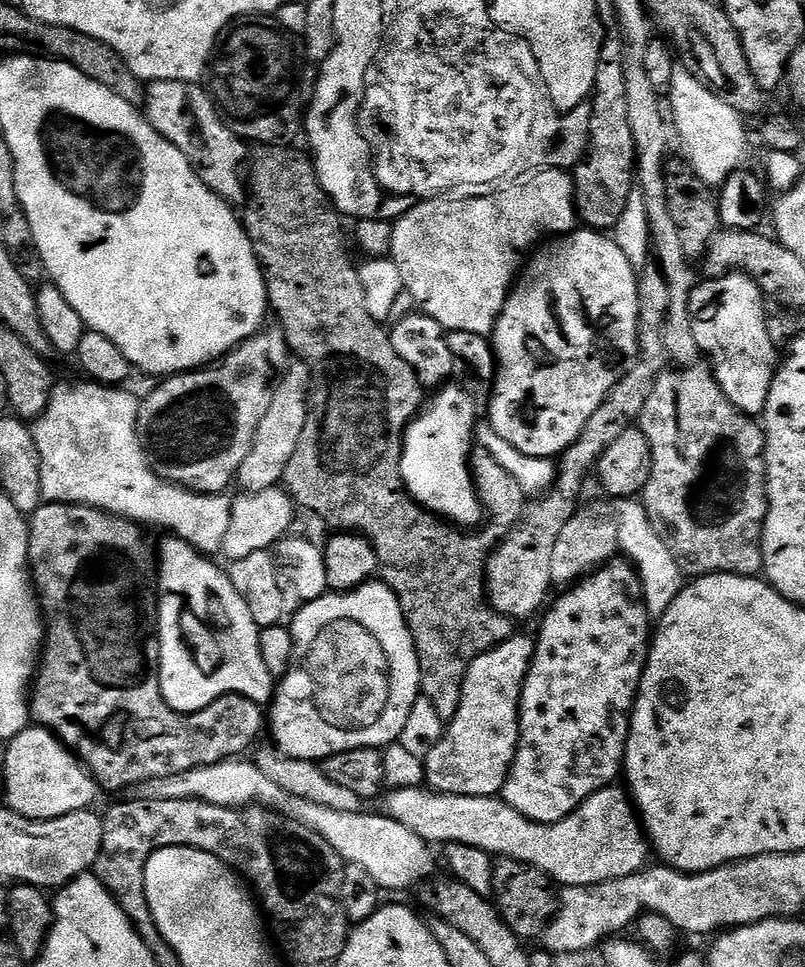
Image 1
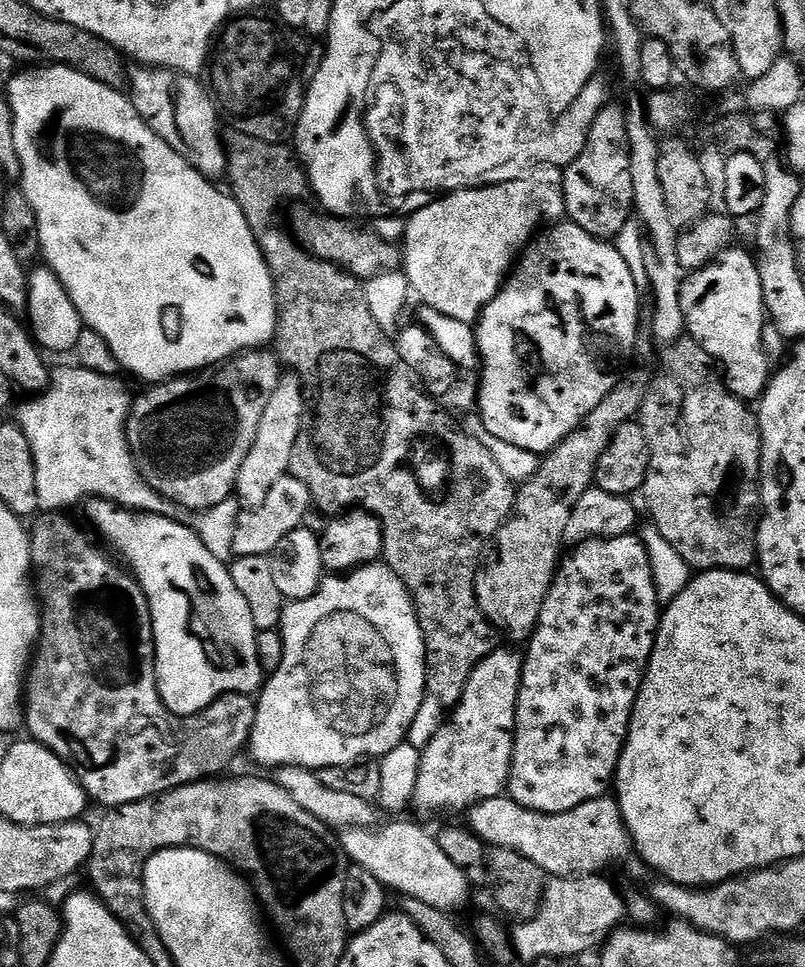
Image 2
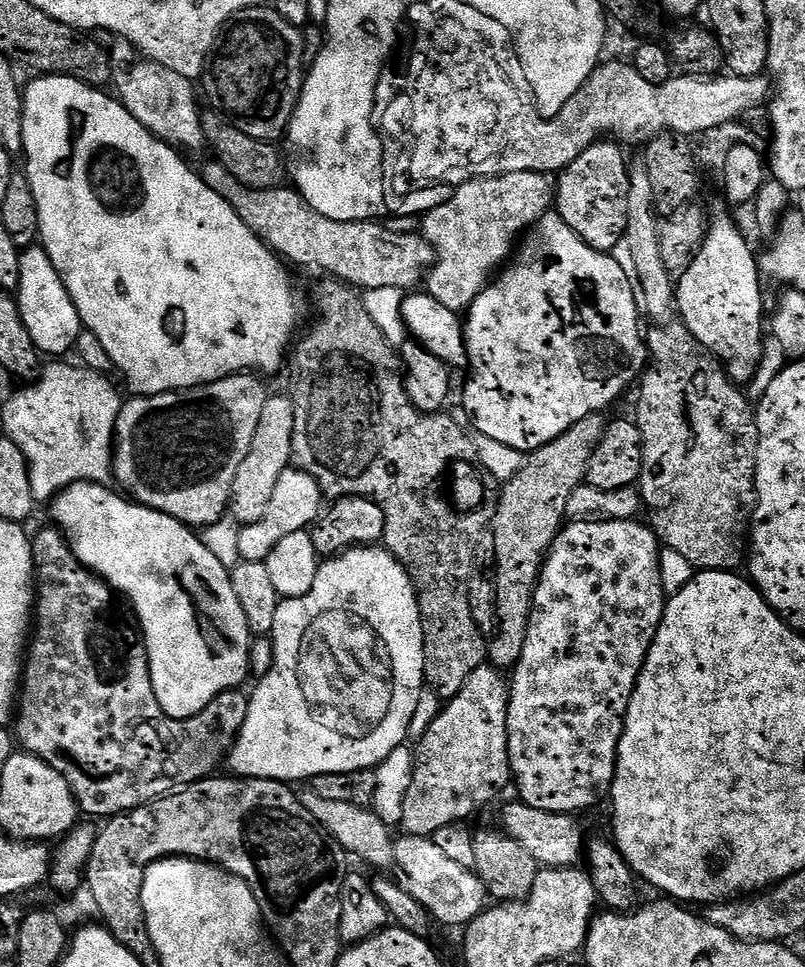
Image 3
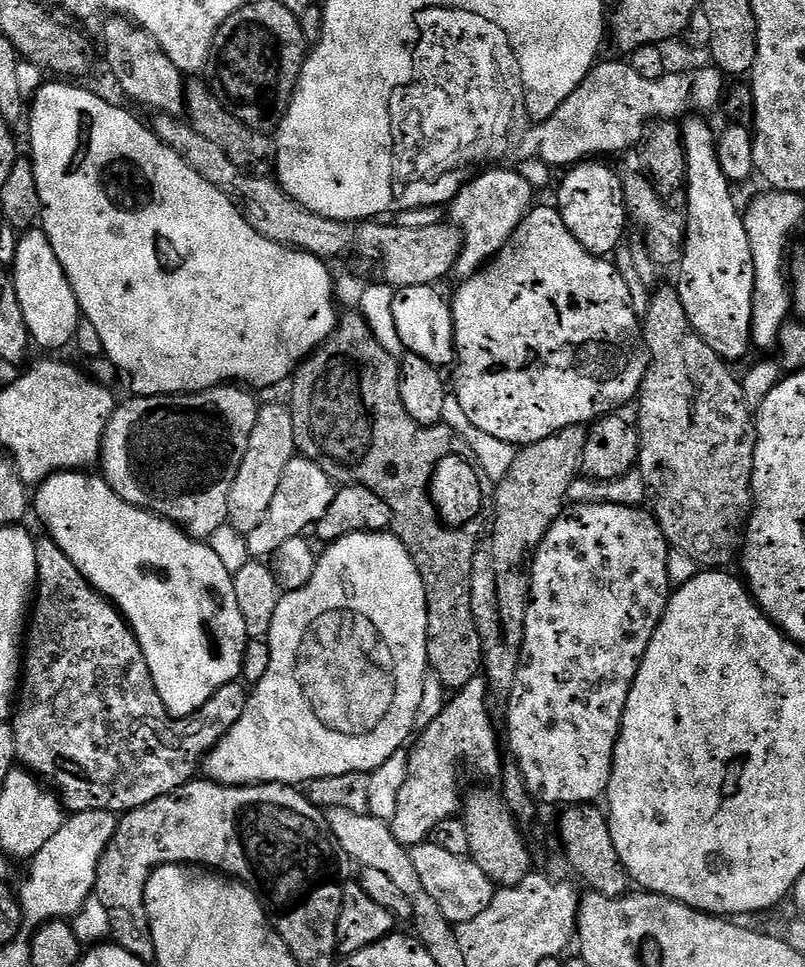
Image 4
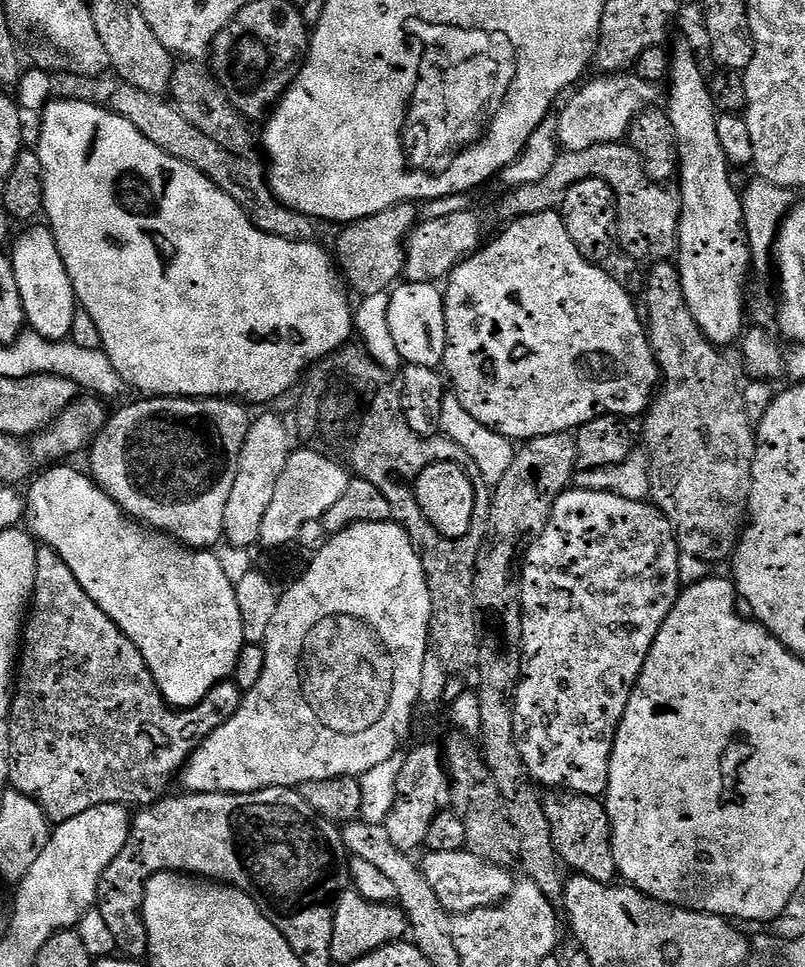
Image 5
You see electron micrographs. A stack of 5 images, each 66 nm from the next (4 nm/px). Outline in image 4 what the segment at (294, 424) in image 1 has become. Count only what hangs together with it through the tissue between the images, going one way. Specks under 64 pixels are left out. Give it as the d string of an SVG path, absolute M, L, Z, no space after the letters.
M268 404L264 408L263 405L257 411L250 446L246 446L246 458L242 458L238 478L234 478L234 486L230 486L228 523L234 530L247 534L262 526L266 510L270 510L270 502L274 502L274 494L278 494L278 482L282 482L282 474L297 452L291 407Z

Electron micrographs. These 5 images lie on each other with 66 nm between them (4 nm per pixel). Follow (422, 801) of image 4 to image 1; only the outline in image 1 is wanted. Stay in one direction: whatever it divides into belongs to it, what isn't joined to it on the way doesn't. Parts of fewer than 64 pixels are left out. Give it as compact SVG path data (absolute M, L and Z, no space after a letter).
M513 634L506 642L502 642L498 646L491 648L486 654L482 654L478 658L474 658L474 662L466 670L466 678L462 686L462 698L458 710L454 714L452 720L447 721L444 729L444 737L438 742L438 746L434 746L434 750L430 750L430 754L425 756L424 762L424 778L427 787L434 792L445 792L451 796L494 796L499 797L504 790L504 783L508 777L508 772L512 768L512 763L516 757L516 747L520 744L520 695L524 689L526 682L526 674L532 665L534 658L534 650L536 649L535 639L531 635L520 636L520 634Z

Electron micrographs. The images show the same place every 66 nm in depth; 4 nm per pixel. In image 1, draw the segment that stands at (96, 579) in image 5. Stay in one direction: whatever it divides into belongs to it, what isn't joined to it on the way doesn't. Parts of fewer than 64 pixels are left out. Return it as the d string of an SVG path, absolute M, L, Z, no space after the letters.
M164 538L160 544L160 560L158 556L158 575L154 580L154 588L158 593L158 607L156 609L156 618L158 621L158 635L160 637L160 689L162 690L162 698L174 709L175 712L183 712L191 714L200 712L206 706L210 706L210 702L214 702L223 696L245 696L250 698L250 702L261 706L271 705L274 695L274 677L270 674L270 670L266 670L266 665L262 662L262 649L258 646L258 638L260 637L260 629L254 622L254 617L250 614L250 609L246 607L246 602L242 599L242 594L238 594L238 590L234 590L232 580L228 577L227 571L216 564L211 564L207 555L201 554L195 548L186 543L184 540L175 538Z

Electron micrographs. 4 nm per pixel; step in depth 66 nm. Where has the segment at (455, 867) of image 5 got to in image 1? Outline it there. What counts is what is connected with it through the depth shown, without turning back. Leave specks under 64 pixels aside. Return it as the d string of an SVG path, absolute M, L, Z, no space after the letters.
M233 758L214 766L195 768L186 774L151 780L141 784L138 792L145 800L201 800L223 808L246 808L255 804L270 808L326 838L326 842L334 846L334 850L344 861L363 866L374 877L374 882L378 882L384 890L408 888L411 884L420 886L433 875L433 849L428 841L418 838L414 830L406 830L406 826L394 822L387 814L371 816L367 810L330 810L314 802L306 802L306 798L294 798L286 794L286 790L281 790L279 786L274 786L274 782L267 780L255 763L248 761L247 764L246 761L244 758Z

